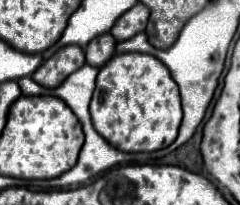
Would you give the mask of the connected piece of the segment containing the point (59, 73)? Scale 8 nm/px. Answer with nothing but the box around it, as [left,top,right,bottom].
[32,45,86,89]

